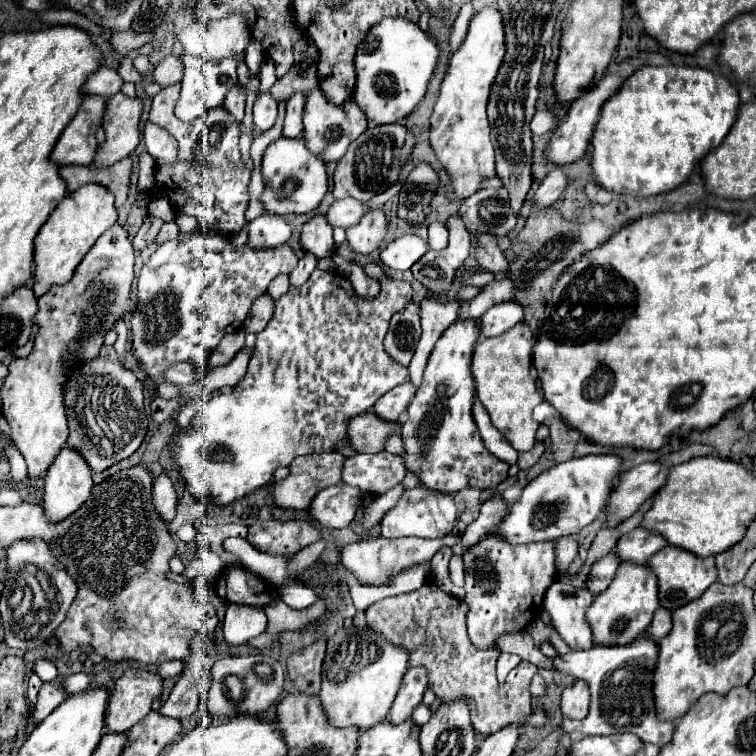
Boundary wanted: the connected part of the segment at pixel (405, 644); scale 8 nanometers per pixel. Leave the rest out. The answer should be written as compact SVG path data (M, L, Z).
M425 582L420 588L407 594L384 598L376 604L372 604L366 610L366 624L370 630L382 634L390 644L398 644L404 650L408 650L408 666L424 666L428 672L428 688L440 698L442 702L452 702L458 698L464 698L470 706L470 720L476 728L476 734L490 736L498 732L500 728L506 728L508 724L522 724L528 718L530 712L530 680L538 672L538 668L532 662L522 661L511 670L504 684L496 678L496 660L500 652L492 646L486 650L476 648L466 632L466 612L468 606L442 591L435 583Z

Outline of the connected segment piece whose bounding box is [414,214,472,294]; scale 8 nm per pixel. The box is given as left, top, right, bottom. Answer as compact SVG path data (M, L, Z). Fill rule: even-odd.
M452 214L446 220L446 226L450 234L448 246L440 252L428 250L414 268L416 278L434 294L446 292L450 288L456 270L468 258L472 248L470 232L466 230L460 214Z

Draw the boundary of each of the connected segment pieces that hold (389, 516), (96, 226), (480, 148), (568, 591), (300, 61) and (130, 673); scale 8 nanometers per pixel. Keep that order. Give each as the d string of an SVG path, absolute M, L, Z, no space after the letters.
M412 488L402 494L398 504L386 512L380 522L380 536L384 538L404 538L404 536L418 536L418 538L442 538L452 532L456 522L456 504L454 498L448 494L440 494L428 488Z
M86 184L70 196L66 196L48 216L48 220L40 228L40 234L36 234L34 240L34 296L40 298L44 296L44 292L48 292L48 288L66 284L72 278L84 254L110 226L114 226L116 218L118 212L114 206L114 196L104 186Z
M490 6L470 20L468 34L456 54L450 58L446 76L440 84L440 94L430 118L430 146L436 158L450 174L450 190L446 198L468 198L480 190L482 178L494 176L494 150L490 150L490 128L486 104L492 80L504 58L504 26L500 12Z
M554 582L542 602L554 630L572 650L592 648L592 632L586 622L586 610L592 604L592 594L586 588L574 588L568 582Z
M298 40L294 48L294 64L288 74L284 74L268 92L276 102L288 100L296 92L308 94L312 88L318 86L316 76L316 62L318 62L318 50L308 44L308 40Z
M130 668L124 672L122 678L116 680L114 692L108 698L108 708L106 708L106 730L114 734L124 734L128 732L136 722L140 722L144 716L150 712L150 704L160 696L162 692L162 678L154 672L148 670L138 670Z

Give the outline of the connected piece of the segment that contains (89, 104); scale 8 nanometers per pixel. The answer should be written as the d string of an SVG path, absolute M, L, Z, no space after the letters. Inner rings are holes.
M88 96L82 100L76 116L60 134L50 160L58 166L78 164L88 166L96 154L96 128L102 122L106 98L102 96Z

